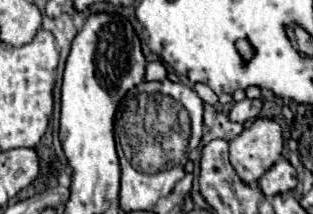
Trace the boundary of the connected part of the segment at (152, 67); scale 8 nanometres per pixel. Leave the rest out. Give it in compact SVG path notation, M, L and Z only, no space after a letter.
M153 60L147 64L147 74L145 80L163 80L167 76L167 68L161 60Z

